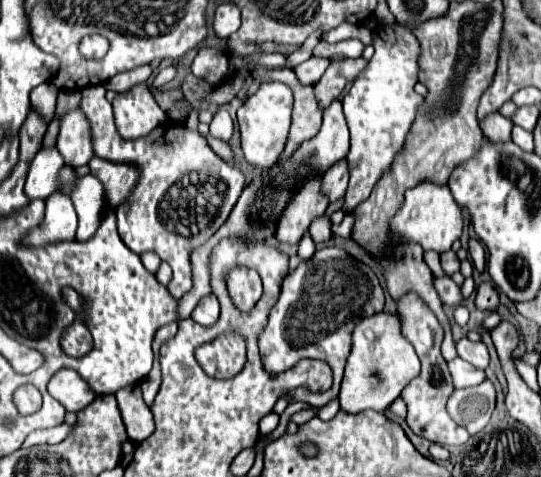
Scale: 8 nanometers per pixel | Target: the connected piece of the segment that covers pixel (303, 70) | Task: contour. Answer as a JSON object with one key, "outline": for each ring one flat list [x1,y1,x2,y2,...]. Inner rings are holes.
{"outline":[[310,57,308,61,304,61,302,65,300,65,300,77,302,77,302,83,306,85,306,83,316,83,320,77,322,77,322,73,326,71,326,67,328,67,330,63,328,63,328,59,324,59,324,57]]}

